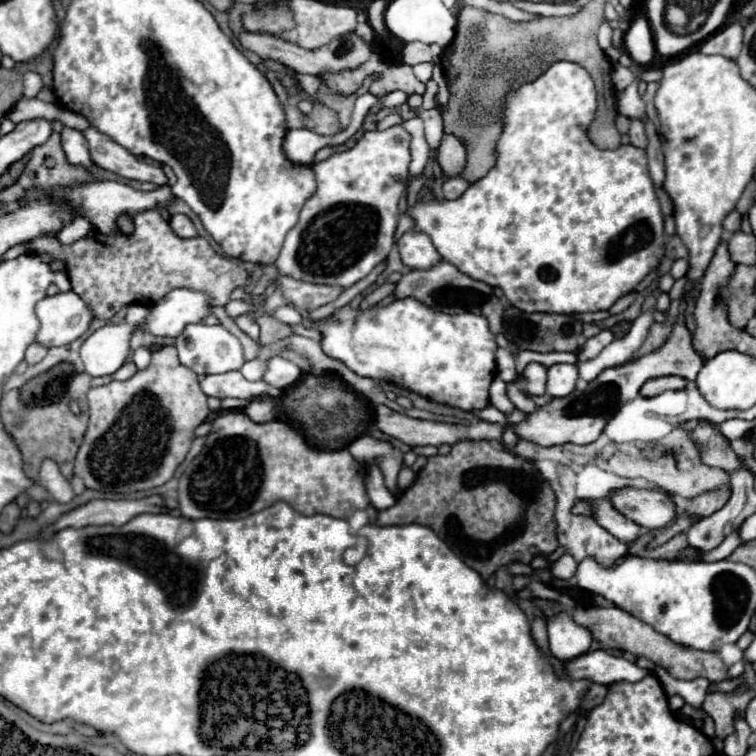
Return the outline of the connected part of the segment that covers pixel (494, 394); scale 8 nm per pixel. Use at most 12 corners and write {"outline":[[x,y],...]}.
{"outline":[[494,378],[490,386],[490,404],[506,416],[514,404],[506,394],[506,382]]}

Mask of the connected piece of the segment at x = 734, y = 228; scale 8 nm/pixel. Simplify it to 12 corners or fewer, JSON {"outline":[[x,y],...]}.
{"outline":[[736,210],[726,216],[724,228],[732,234],[740,232],[742,216]]}

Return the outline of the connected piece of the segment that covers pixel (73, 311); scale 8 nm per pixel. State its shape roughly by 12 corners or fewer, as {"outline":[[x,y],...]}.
{"outline":[[74,290],[36,304],[36,342],[64,346],[94,320]]}

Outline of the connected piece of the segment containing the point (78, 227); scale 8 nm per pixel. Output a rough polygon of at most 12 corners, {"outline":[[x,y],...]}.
{"outline":[[76,216],[60,234],[62,244],[86,238],[94,226],[84,216]]}

